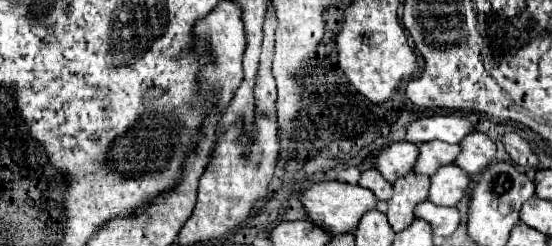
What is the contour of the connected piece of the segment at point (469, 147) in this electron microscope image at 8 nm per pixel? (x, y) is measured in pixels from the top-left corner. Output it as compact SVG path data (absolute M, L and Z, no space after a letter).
M472 131L470 135L466 135L460 141L460 147L462 151L454 163L468 175L480 173L484 167L488 167L494 161L494 155L496 155L496 143L488 135L478 131Z

